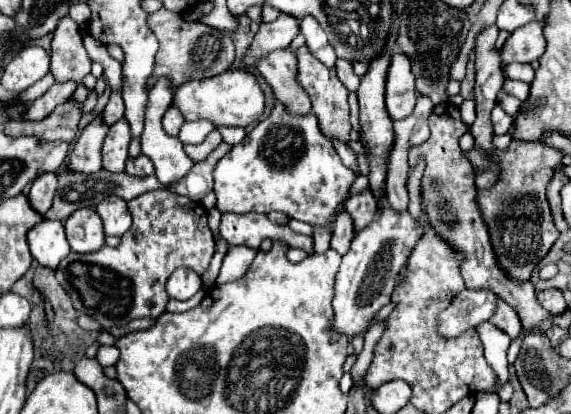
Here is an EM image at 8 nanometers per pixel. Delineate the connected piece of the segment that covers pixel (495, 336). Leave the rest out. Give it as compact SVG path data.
M482 323L478 327L478 335L484 343L484 357L486 361L494 367L496 375L498 375L498 385L490 391L498 391L500 385L504 385L508 381L508 363L506 363L506 351L510 347L510 337L506 333L502 333L500 329L496 329L492 323Z

